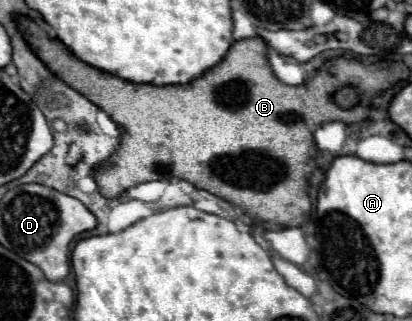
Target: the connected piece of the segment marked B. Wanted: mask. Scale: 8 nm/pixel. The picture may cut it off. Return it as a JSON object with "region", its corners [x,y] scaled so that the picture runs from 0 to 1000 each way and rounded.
{"region":[[[58,72],[58,78],[53,78],[53,109],[58,109],[58,121],[68,128],[73,153],[121,209],[126,227],[136,227],[136,234],[141,234],[150,252],[160,252],[175,277],[189,277],[189,290],[199,290],[214,315],[228,315],[228,327],[238,327],[243,340],[252,340],[252,346],[267,358],[267,371],[277,371],[277,377],[286,383],[286,396],[296,402],[301,427],[296,427],[296,439],[291,439],[291,464],[282,470],[277,489],[267,489],[267,502],[257,502],[257,508],[248,514],[248,526],[243,526],[243,520],[233,526],[233,570],[238,570],[238,589],[243,589],[243,601],[248,601],[252,614],[262,614],[262,620],[282,620],[282,614],[296,607],[311,583],[340,576],[340,570],[350,570],[350,564],[432,551],[432,558],[451,558],[451,564],[471,570],[471,576],[485,583],[485,589],[500,589],[500,595],[519,601],[524,614],[534,614],[534,620],[544,620],[544,626],[558,626],[563,639],[587,645],[597,664],[617,670],[621,688],[665,695],[665,701],[675,701],[675,707],[728,707],[738,688],[748,688],[752,657],[757,657],[752,614],[748,614],[748,601],[738,601],[738,595],[743,595],[743,558],[748,558],[748,545],[714,551],[714,558],[694,558],[704,520],[718,514],[718,508],[733,508],[733,533],[743,526],[743,514],[748,514],[748,526],[762,526],[762,520],[767,520],[767,514],[762,514],[762,495],[767,495],[772,458],[767,458],[767,445],[762,445],[762,408],[767,408],[782,383],[791,383],[791,377],[874,383],[874,377],[888,377],[888,371],[893,371],[893,346],[898,346],[898,308],[893,308],[893,296],[888,296],[888,315],[869,321],[869,327],[879,327],[879,333],[830,340],[830,333],[820,333],[820,327],[806,315],[806,296],[782,290],[772,271],[757,271],[757,277],[748,277],[743,265],[704,271],[704,265],[689,265],[684,252],[675,252],[675,246],[665,240],[665,227],[660,227],[660,209],[650,202],[650,140],[646,140],[631,115],[568,128],[568,140],[563,140],[558,159],[549,165],[549,178],[544,178],[524,209],[505,215],[505,221],[500,221],[485,246],[476,246],[471,259],[413,265],[413,271],[374,271],[374,265],[364,262],[316,259],[316,252],[301,252],[301,246],[291,246],[291,240],[277,240],[277,234],[267,234],[267,227],[257,227],[257,221],[243,221],[243,215],[233,215],[233,209],[209,202],[209,196],[194,190],[184,171],[175,171],[170,153],[165,153],[146,121],[126,121],[126,115],[121,115],[107,90],[97,90],[87,72]]]}

